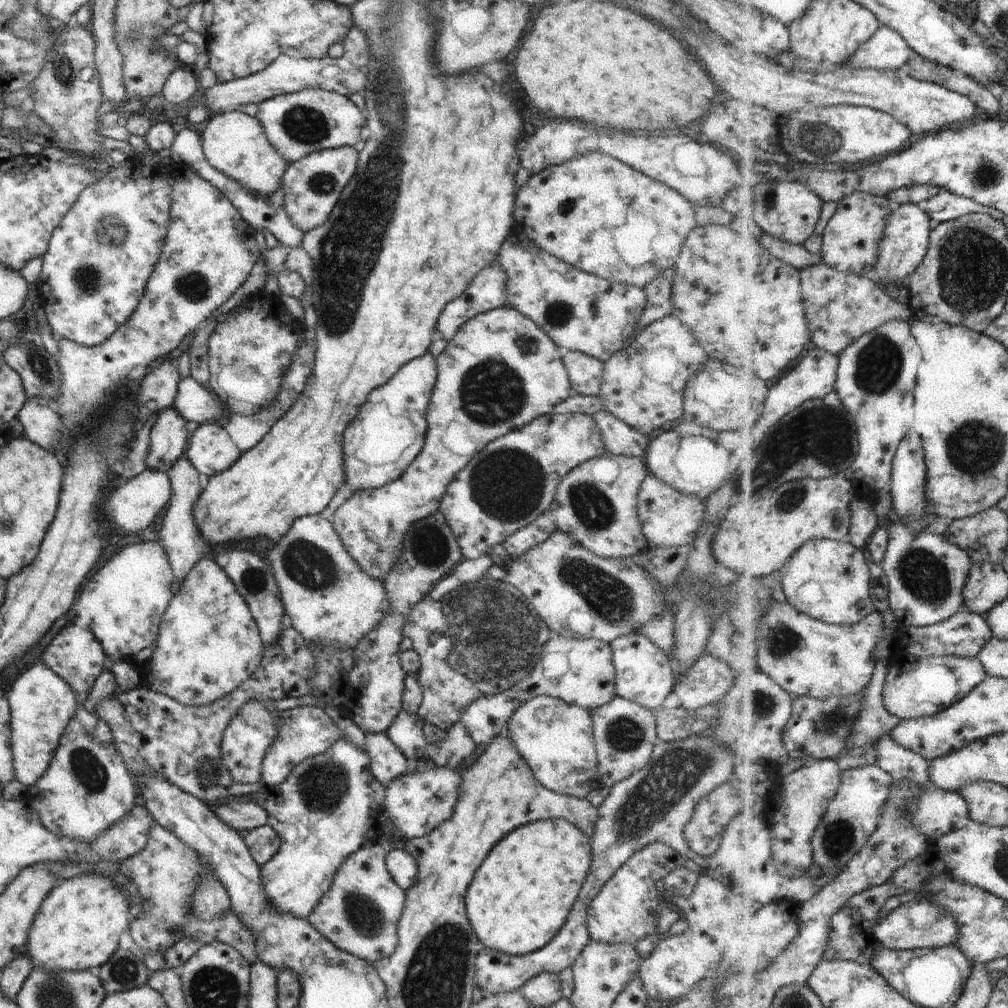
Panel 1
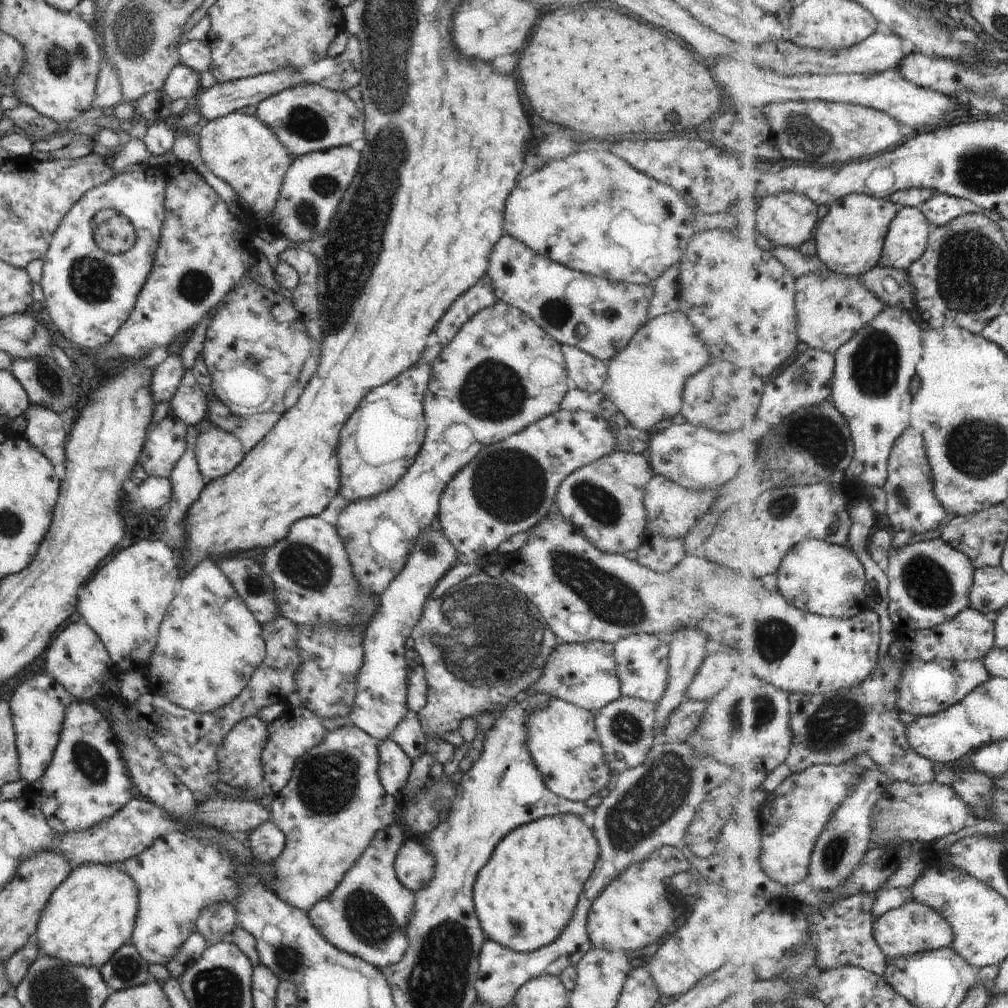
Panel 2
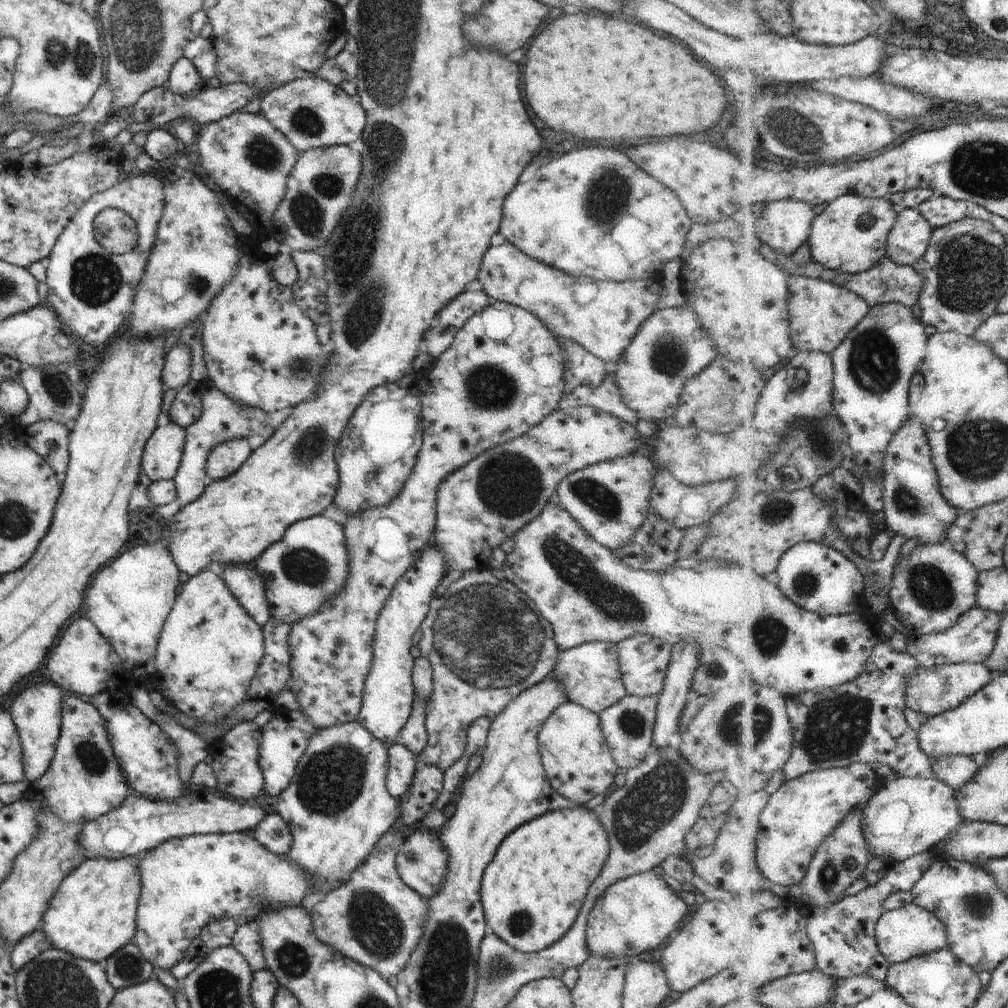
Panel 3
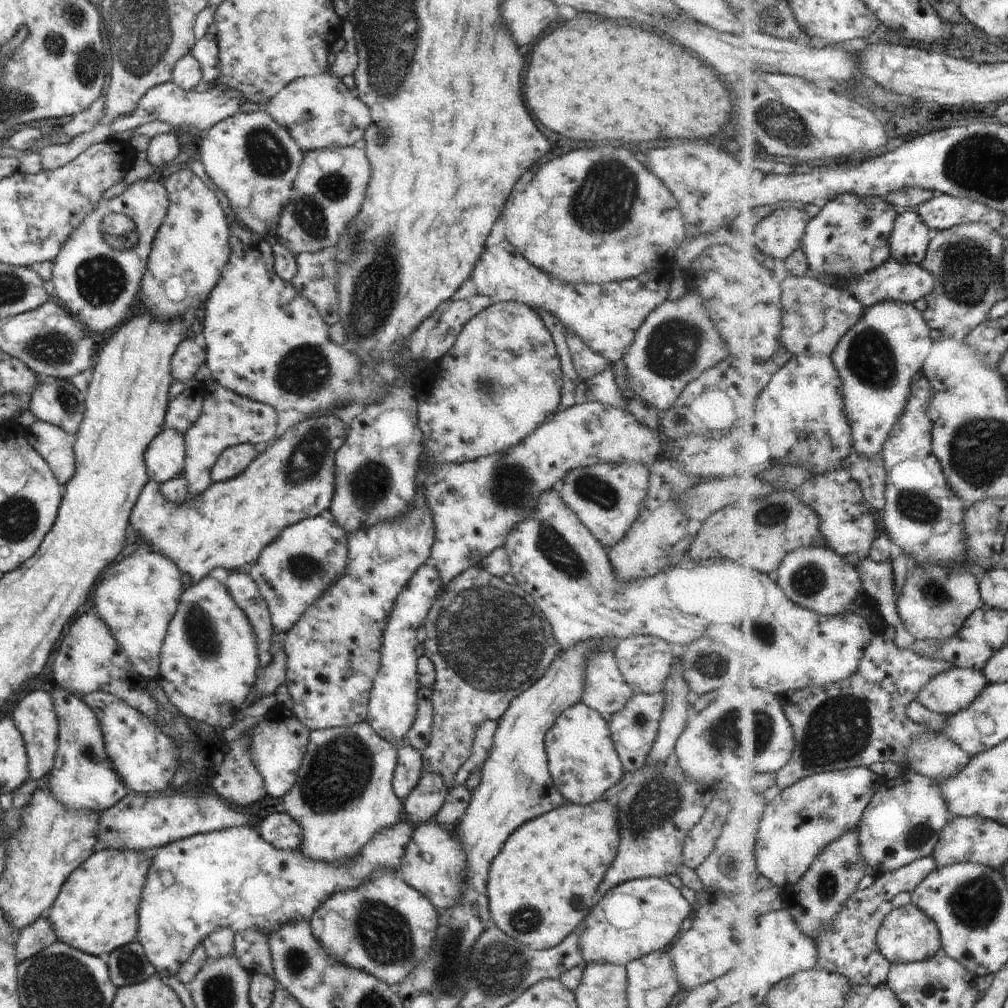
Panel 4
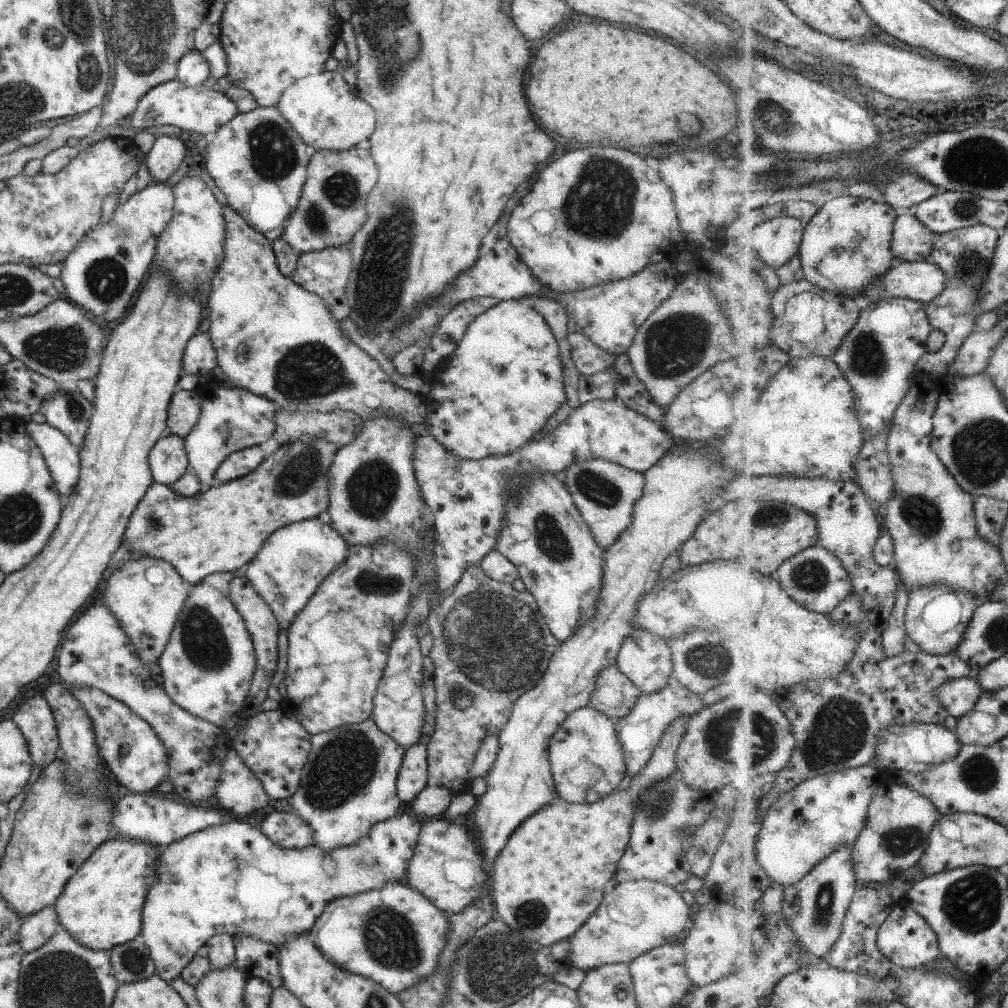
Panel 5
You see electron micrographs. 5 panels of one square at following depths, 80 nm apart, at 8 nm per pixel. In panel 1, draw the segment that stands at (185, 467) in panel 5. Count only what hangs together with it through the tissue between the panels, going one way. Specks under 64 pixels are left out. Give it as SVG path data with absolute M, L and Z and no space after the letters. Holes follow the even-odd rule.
M173 406L162 411L151 430L146 468L167 474L173 463L184 456L191 433L198 425L185 421Z

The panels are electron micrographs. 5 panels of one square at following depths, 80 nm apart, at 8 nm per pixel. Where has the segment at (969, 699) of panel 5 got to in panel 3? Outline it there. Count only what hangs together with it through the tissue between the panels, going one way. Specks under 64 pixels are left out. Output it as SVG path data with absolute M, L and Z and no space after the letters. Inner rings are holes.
M956 663L934 668L920 666L917 674L911 678L907 690L908 710L920 711L930 717L954 710L987 687L993 677L988 664L982 663Z

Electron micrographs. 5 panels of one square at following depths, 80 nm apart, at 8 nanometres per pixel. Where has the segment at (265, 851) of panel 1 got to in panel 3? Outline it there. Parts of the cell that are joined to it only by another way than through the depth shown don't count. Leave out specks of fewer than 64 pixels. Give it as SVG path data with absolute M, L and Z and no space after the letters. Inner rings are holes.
M278 813L267 814L251 835L265 849L277 855L286 855L293 843L289 824Z

